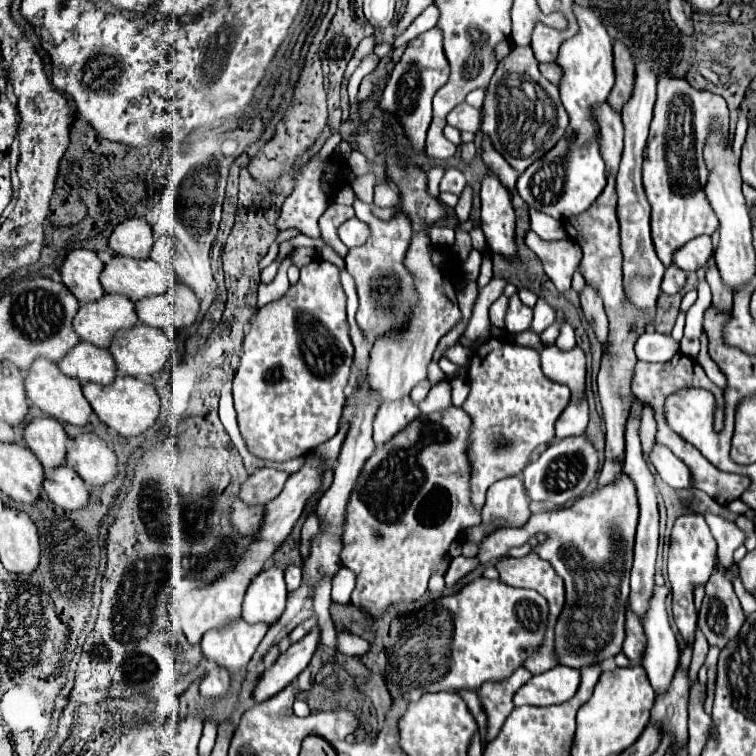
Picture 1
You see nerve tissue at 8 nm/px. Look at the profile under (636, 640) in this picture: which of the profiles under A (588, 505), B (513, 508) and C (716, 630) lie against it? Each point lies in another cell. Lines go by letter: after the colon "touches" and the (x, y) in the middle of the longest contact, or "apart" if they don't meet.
A: touches (624, 625)
B: apart
C: apart

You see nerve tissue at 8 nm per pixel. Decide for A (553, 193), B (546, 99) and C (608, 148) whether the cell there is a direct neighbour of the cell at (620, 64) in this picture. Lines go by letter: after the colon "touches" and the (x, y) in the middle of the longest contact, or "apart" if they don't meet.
A: touches (613, 70)
B: apart
C: touches (612, 106)

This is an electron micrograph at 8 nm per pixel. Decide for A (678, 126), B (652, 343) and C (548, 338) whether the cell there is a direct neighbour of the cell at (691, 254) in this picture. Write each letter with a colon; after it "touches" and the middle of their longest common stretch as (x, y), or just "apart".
A: touches (687, 242)
B: apart
C: apart

